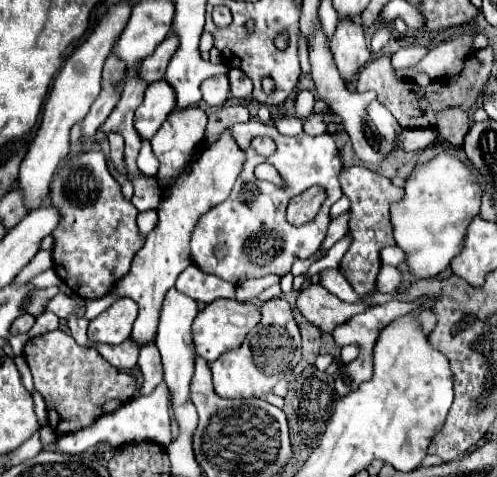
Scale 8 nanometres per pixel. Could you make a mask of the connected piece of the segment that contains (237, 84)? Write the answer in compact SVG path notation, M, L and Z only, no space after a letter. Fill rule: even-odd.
M230 69L228 77L230 77L230 87L232 87L232 97L242 99L242 97L252 95L252 81L244 75L244 71Z

